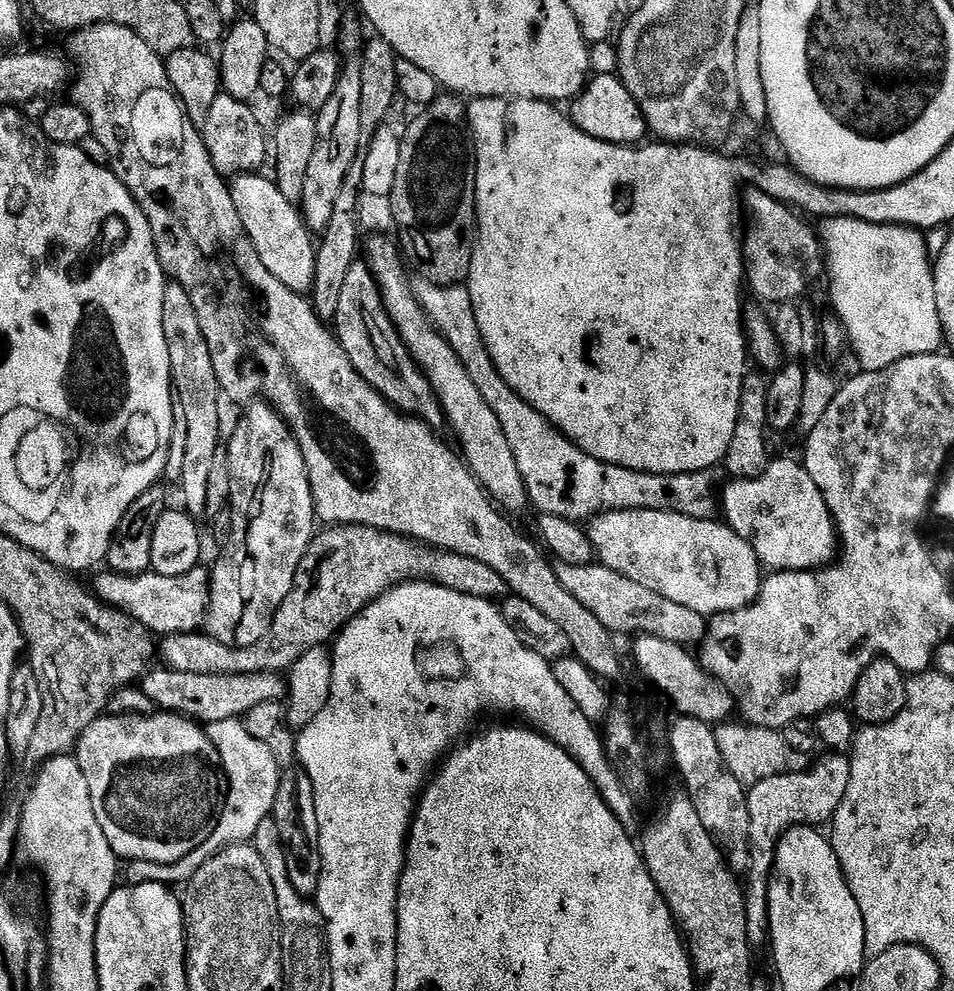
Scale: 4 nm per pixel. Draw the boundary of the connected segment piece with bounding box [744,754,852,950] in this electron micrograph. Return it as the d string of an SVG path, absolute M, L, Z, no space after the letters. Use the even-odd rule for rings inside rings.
M824 754L820 761L813 763L811 767L802 772L784 772L781 776L766 778L762 782L751 785L747 789L748 809L750 810L750 834L748 846L752 849L752 863L747 869L748 884L744 888L744 905L746 906L746 934L748 943L753 949L769 943L770 937L770 898L768 897L768 882L772 879L772 867L776 865L776 848L780 845L780 839L784 833L792 828L805 826L824 826L831 821L832 815L842 806L842 798L846 798L846 786L850 786L851 759L844 754Z

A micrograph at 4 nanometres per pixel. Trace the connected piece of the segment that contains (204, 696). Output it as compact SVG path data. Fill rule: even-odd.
M163 666L153 667L145 672L139 681L138 688L144 691L144 696L150 703L157 704L157 709L160 712L170 712L177 716L186 716L189 720L199 722L204 726L223 722L227 719L241 719L248 711L254 709L254 706L259 706L262 703L280 702L288 695L288 685L285 677L275 672L219 676L218 674L182 674Z

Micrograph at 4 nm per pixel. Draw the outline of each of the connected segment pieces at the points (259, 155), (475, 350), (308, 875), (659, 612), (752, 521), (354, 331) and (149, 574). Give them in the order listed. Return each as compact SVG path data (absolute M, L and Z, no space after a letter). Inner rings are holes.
M227 94L214 98L214 106L210 106L210 115L207 116L202 129L204 145L210 154L210 162L214 162L214 170L218 170L220 175L225 178L235 178L245 173L255 173L260 168L258 167L259 164L264 159L269 159L270 144L267 139L264 141L264 128L260 125L260 120L256 117L256 112L252 107L251 103Z
M423 278L417 281L414 284L416 301L432 321L432 327L444 335L446 342L450 342L458 354L466 374L474 378L478 394L482 394L490 410L498 414L498 422L502 422L502 434L506 434L506 442L510 442L510 450L514 450L514 462L518 462L528 499L531 507L537 508L537 513L577 522L588 522L602 512L616 510L662 510L699 520L710 520L717 515L718 500L712 497L711 471L646 474L638 470L626 470L586 454L578 445L566 439L552 423L542 418L542 414L538 414L538 410L534 410L534 406L510 390L502 374L498 374L482 342L467 287L443 288Z
M285 767L281 771L270 818L278 826L278 838L282 838L282 850L286 854L286 878L290 878L290 886L294 886L294 890L302 897L315 897L322 870L318 846L318 814L314 810L314 788L303 768Z
M599 562L586 566L557 563L555 569L558 582L562 582L562 586L566 586L566 590L570 590L570 594L574 594L574 598L613 634L632 632L636 636L653 636L685 646L697 645L704 638L706 617L698 614L698 610L678 606L678 602L670 602L670 598L662 598L662 594L654 594L654 590L646 590L646 586L638 586L638 582L630 582L630 578Z
M776 460L769 463L768 468L758 478L729 479L722 496L722 516L728 527L734 530L754 550L765 569L777 572L806 572L831 565L838 556L838 529L826 506L826 498L818 486L814 486L814 478L804 469L803 463L796 460Z
M367 263L350 266L346 282L342 285L342 298L338 298L338 310L334 321L334 335L339 340L346 358L354 370L387 404L406 416L423 420L429 428L445 427L444 411L426 378L426 374L413 362L408 348L402 342L394 322L384 305L384 296L368 269Z
M197 566L177 576L158 574L151 570L137 576L123 576L111 570L101 571L100 574L94 585L96 597L116 611L125 612L157 637L194 632L204 623L212 589L212 577L207 567Z

